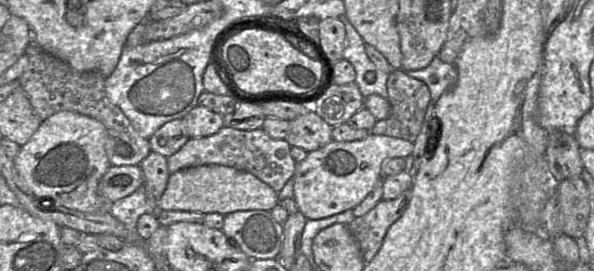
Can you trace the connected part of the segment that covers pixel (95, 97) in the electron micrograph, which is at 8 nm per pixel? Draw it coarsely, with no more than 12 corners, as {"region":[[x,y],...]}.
{"region":[[41,49],[18,78],[42,121],[60,111],[97,119],[111,165],[151,152],[109,100],[99,72]]}

